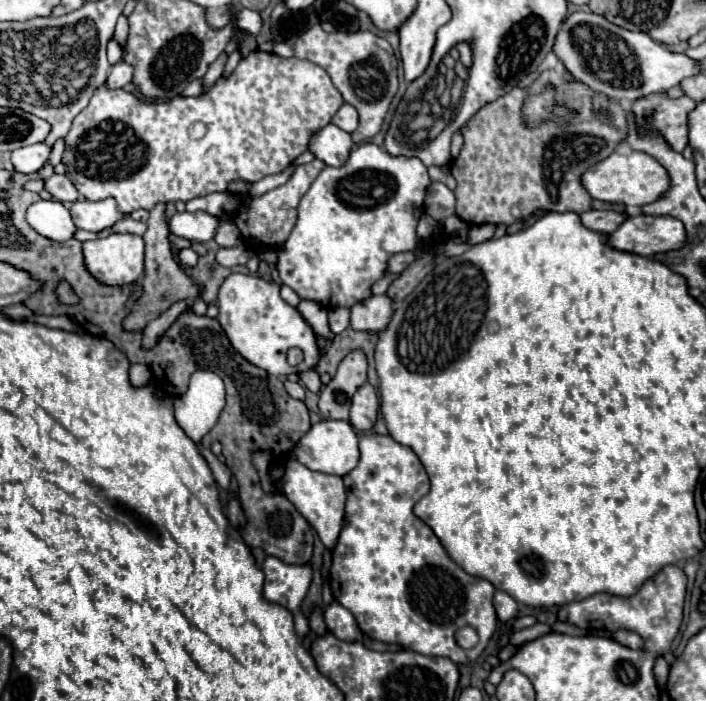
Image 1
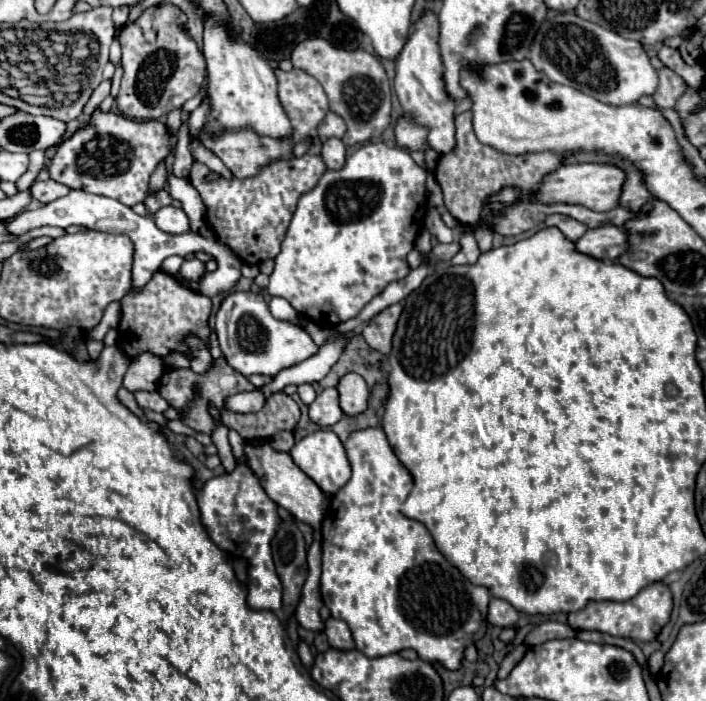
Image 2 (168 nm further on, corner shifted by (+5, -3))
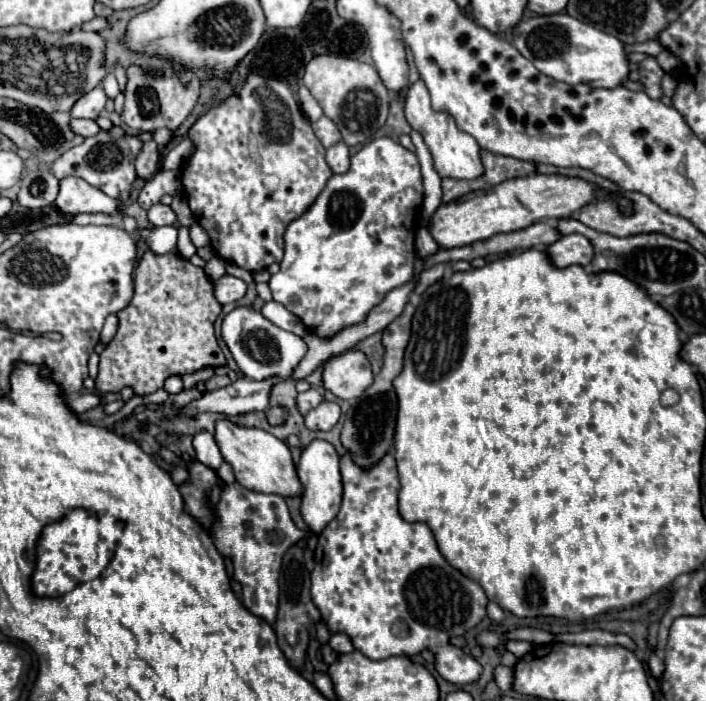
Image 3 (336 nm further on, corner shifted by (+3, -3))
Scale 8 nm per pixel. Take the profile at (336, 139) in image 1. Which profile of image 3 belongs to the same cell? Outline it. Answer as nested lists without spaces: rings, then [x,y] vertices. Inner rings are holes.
[[[343,141],[327,149],[327,165],[333,173],[345,173],[349,169],[349,147]]]

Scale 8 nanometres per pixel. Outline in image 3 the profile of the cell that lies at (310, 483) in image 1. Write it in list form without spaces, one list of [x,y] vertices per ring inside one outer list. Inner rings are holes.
[[[223,419],[215,425],[215,441],[221,449],[223,459],[233,465],[237,483],[243,487],[259,493],[275,493],[281,497],[299,497],[303,493],[303,485],[297,477],[289,447],[271,433],[255,427],[239,427]]]

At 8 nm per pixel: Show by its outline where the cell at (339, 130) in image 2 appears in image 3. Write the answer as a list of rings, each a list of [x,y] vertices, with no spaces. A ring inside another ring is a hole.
[[[325,115],[319,121],[313,123],[313,131],[315,131],[315,135],[319,137],[319,141],[323,143],[325,149],[341,141],[341,133],[339,133],[337,125],[329,117],[325,117]]]

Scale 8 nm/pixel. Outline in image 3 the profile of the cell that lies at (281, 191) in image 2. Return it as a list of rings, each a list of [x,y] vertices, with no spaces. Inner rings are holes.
[[[249,73],[239,93],[229,95],[193,123],[189,139],[195,143],[195,151],[181,171],[183,193],[197,223],[209,233],[213,251],[247,271],[261,271],[271,263],[279,263],[287,225],[317,199],[333,175],[325,163],[325,149],[301,113],[293,91],[277,79]]]

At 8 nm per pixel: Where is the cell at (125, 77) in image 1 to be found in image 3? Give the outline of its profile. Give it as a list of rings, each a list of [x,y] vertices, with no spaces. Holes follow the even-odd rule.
[[[95,87],[93,91],[85,93],[71,109],[71,117],[83,117],[83,119],[95,119],[107,103],[107,95],[103,87]]]

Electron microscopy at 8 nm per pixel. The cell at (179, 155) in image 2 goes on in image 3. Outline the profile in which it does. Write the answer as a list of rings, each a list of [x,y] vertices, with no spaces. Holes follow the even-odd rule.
[[[159,171],[139,193],[137,203],[147,211],[149,207],[157,205],[159,199],[169,193],[169,195],[179,195],[181,193],[181,177],[179,171]]]

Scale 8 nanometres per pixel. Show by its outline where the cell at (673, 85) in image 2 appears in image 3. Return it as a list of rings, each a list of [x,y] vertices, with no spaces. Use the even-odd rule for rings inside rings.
[[[647,57],[641,63],[641,81],[645,85],[645,93],[651,99],[661,99],[663,97],[663,87],[661,87],[663,77],[665,77],[665,71],[659,67],[655,57]]]

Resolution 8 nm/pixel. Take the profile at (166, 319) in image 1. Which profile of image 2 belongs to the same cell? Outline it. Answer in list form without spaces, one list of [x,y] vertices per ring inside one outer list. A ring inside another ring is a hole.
[[[143,353],[139,359],[133,359],[129,363],[129,369],[127,369],[125,379],[123,379],[123,387],[131,393],[155,391],[163,371],[165,371],[163,359],[159,359],[151,353]]]

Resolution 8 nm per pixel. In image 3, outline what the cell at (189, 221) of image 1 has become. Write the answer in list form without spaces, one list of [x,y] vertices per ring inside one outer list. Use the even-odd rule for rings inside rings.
[[[157,203],[157,205],[153,205],[147,211],[147,215],[149,215],[151,225],[155,225],[155,227],[161,227],[161,225],[177,225],[177,215],[175,215],[175,211],[169,205]]]

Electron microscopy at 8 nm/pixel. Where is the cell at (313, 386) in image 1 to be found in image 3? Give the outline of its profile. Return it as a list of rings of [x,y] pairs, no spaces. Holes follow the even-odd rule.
[[[309,389],[309,391],[305,391],[305,393],[299,393],[299,397],[297,397],[297,407],[299,407],[299,411],[305,415],[305,413],[311,411],[313,407],[317,407],[321,401],[323,401],[323,397],[321,397],[315,389]]]

